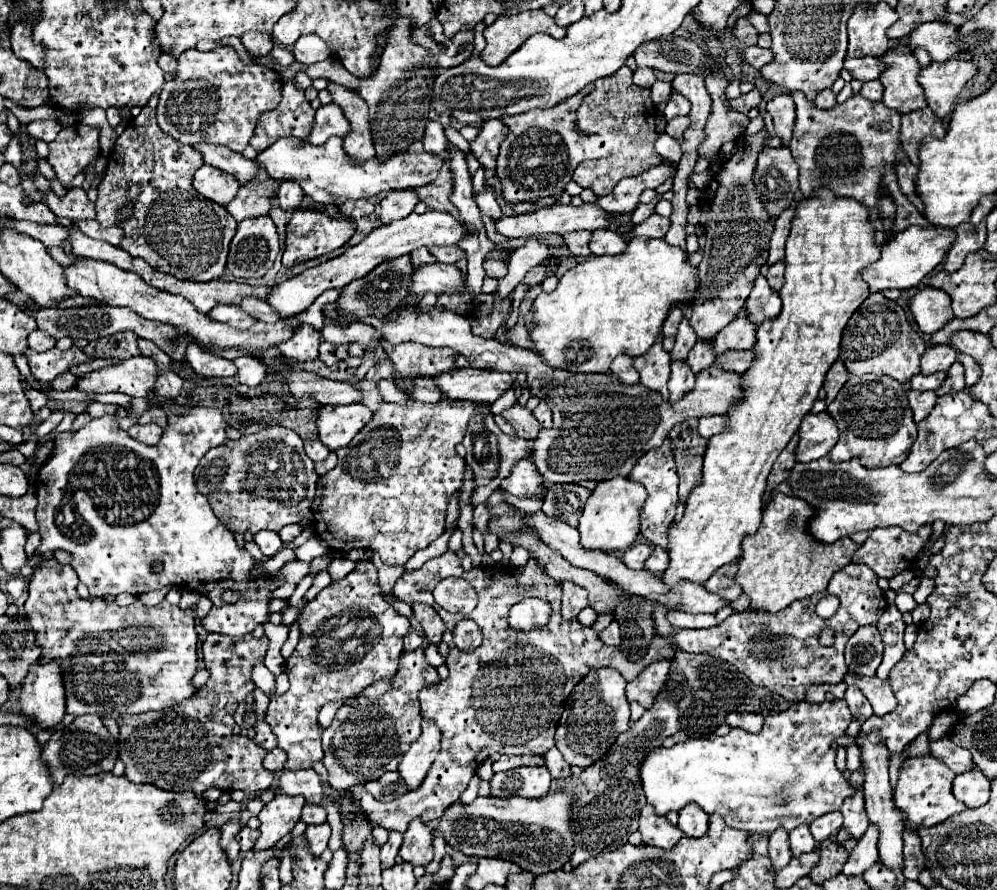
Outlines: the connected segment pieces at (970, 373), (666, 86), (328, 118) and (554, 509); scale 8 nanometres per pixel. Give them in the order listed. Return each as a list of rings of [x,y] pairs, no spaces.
[[[957,354],[957,360],[965,366],[965,382],[967,386],[973,386],[977,380],[979,380],[979,370],[975,366],[975,360],[967,354]]]
[[[655,82],[655,86],[651,88],[651,94],[653,94],[653,104],[659,106],[661,102],[665,102],[669,96],[671,96],[671,84],[669,82]]]
[[[337,104],[321,106],[315,114],[315,128],[309,134],[311,144],[323,144],[331,136],[347,136],[351,130],[349,120],[343,116],[341,108]]]
[[[553,484],[547,490],[541,510],[547,516],[559,518],[575,528],[589,494],[591,492],[587,488],[577,486],[577,484]]]

